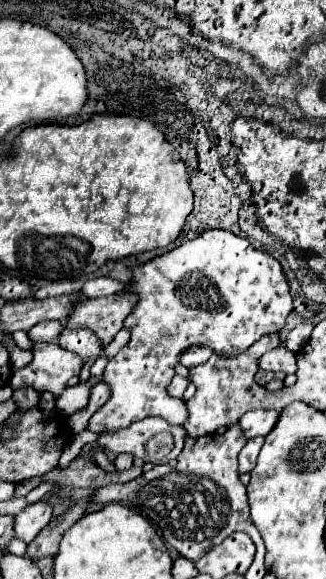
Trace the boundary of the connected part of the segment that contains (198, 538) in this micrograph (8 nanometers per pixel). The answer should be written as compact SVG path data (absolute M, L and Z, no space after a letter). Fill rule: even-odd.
M235 424L225 434L207 434L199 438L185 438L185 446L177 458L177 464L157 464L149 472L127 484L107 484L95 490L87 500L89 506L103 506L109 502L123 502L137 512L145 512L149 520L161 528L163 538L185 558L197 562L209 552L211 542L221 542L221 536L229 536L237 530L249 536L261 536L249 518L249 504L245 486L237 474L237 452L247 438Z

